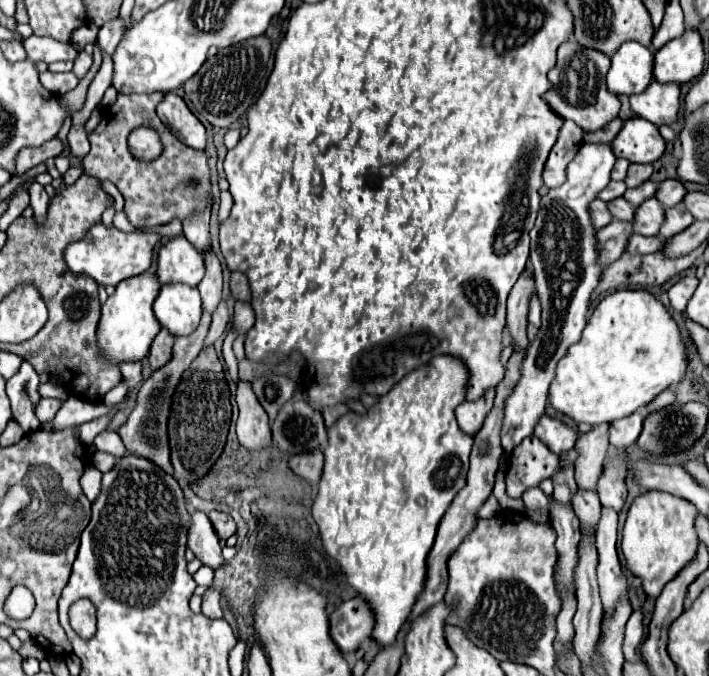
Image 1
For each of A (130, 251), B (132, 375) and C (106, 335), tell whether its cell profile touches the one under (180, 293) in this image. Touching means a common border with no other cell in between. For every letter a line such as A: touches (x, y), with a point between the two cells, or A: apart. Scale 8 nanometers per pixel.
A: apart
B: apart
C: touches (153, 310)

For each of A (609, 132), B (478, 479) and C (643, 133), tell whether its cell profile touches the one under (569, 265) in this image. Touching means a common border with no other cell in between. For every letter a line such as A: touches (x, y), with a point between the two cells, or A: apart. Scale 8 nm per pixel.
A: touches (597, 142)
B: touches (503, 403)
C: touches (613, 152)

